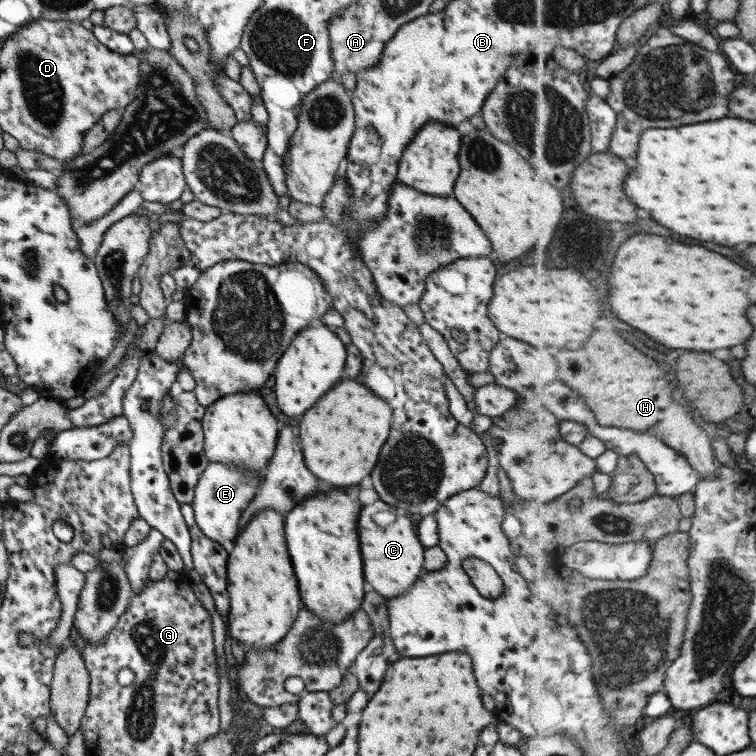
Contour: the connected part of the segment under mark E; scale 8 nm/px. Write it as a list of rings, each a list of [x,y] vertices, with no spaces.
[[[207,463],[199,480],[194,486],[194,493],[190,505],[194,512],[194,522],[199,530],[210,541],[219,543],[233,542],[237,536],[239,525],[248,511],[248,504],[254,497],[260,478],[253,471],[244,471],[239,467],[221,463]]]

